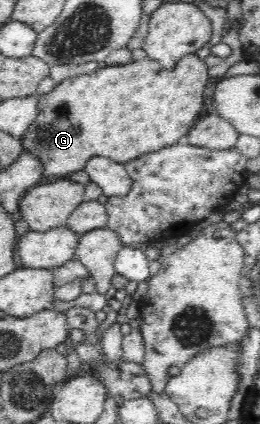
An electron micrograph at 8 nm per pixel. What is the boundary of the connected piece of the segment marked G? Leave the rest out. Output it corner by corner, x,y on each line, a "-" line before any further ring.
196,53
182,57
173,71
159,69
157,61
146,57
143,61
133,60
133,63
117,67
105,66
89,75
61,81
39,98
39,113
21,138
23,150
37,156
43,163
46,180
54,180
85,169
89,159
95,156
107,157
125,165
139,156
175,145
199,119
205,101
203,93
207,87
208,68
205,60
201,60

